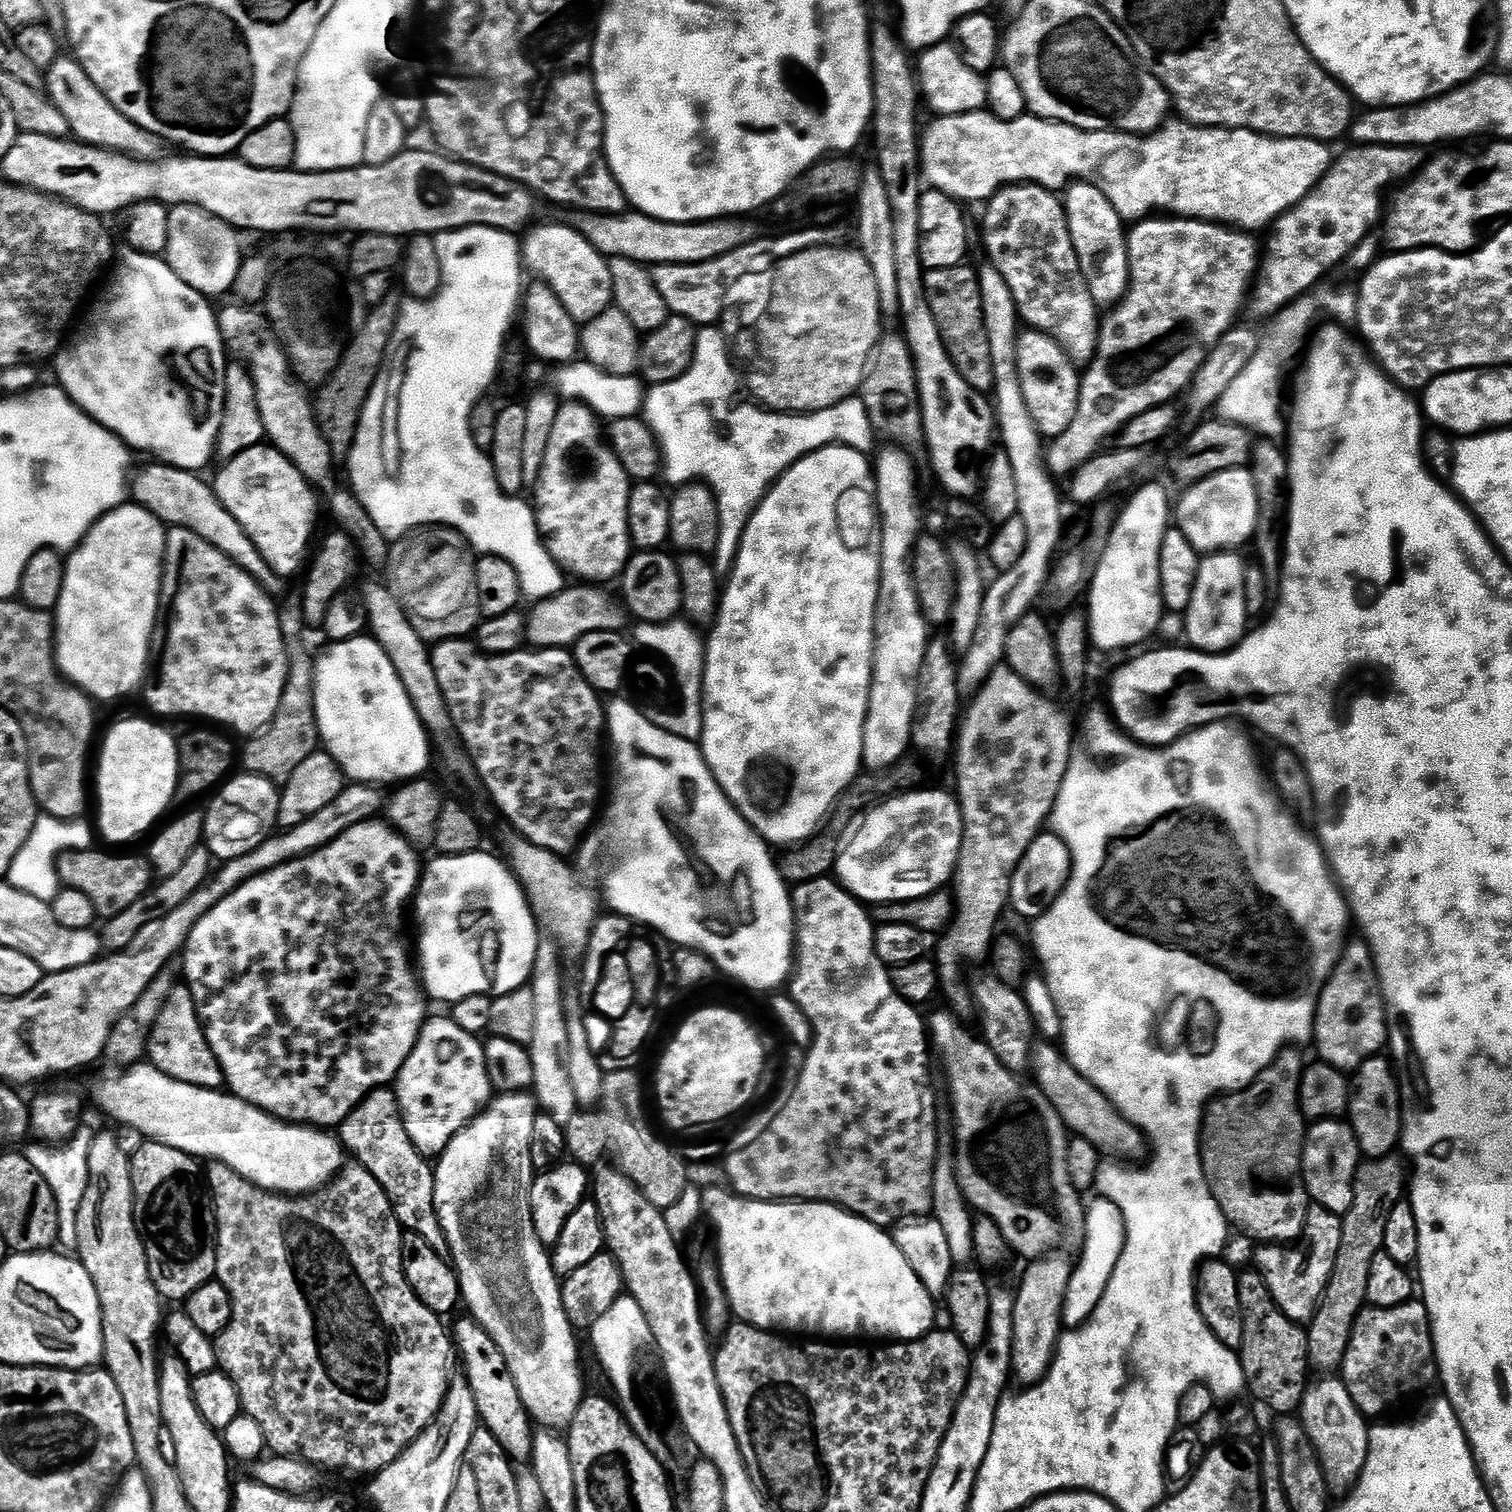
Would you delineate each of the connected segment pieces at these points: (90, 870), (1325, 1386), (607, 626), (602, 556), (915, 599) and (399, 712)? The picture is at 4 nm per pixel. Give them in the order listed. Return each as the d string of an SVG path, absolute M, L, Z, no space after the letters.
M95 847L73 848L56 860L56 873L61 885L82 890L90 902L94 902L97 917L111 918L122 914L126 906L134 906L153 887L154 869L143 855L115 856L112 852L96 852Z
M1341 1377L1326 1378L1318 1383L1315 1381L1309 1387L1300 1407L1300 1422L1317 1451L1326 1456L1327 1465L1332 1469L1335 1479L1337 1477L1347 1486L1360 1479L1361 1471L1366 1466L1366 1458L1369 1457L1371 1427L1367 1417L1354 1404Z
M594 586L582 587L586 588L565 587L563 592L552 596L549 600L539 601L533 607L536 609L530 612L528 619L529 645L536 648L567 649L569 646L574 646L586 634L594 634L598 630L618 632L625 627L623 625L625 613L623 611L620 613L604 593L598 592Z
M561 403L558 418L546 446L545 461L542 464L540 481L534 488L534 511L536 523L540 525L541 537L548 553L555 558L565 573L582 576L583 581L612 580L621 575L634 552L631 530L628 525L628 503L633 490L633 481L628 479L622 462L612 453L599 428L598 417L584 404Z
M881 447L875 453L876 460L874 456L882 550L876 607L876 661L872 664L872 693L864 727L864 764L872 770L889 768L909 755L912 721L918 707L920 671L930 639L930 625L920 605L916 580L912 577L912 554L922 535L920 527L924 524L920 492L916 489L916 468L903 447L892 447L896 448Z
M361 634L352 640L337 640L327 645L316 665L316 721L323 747L338 762L349 781L357 784L399 785L425 775L432 764L434 748L428 731L418 718L398 670L386 658L386 650L371 635Z

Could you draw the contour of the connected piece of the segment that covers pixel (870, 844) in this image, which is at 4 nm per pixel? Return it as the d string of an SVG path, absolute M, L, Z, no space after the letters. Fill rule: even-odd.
M932 791L906 792L875 805L863 817L864 825L857 830L856 837L854 832L851 839L843 845L836 857L834 872L840 883L856 895L857 900L868 906L913 900L941 891L947 885L944 883L953 879L964 846L964 811L959 799L951 791Z

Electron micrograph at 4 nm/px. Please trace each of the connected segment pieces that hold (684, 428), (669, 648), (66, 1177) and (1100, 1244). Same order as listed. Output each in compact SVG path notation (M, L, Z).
M701 327L696 333L696 353L691 366L678 378L647 389L642 419L660 444L663 479L668 479L672 486L693 482L707 484L716 496L720 537L714 563L717 572L728 574L736 562L740 540L756 507L789 468L811 452L829 446L840 445L871 453L877 447L878 432L859 398L803 414L778 412L756 402L747 404L739 400L736 395L740 388L742 392L742 380L736 377L736 368L728 357L728 340L718 329Z
M669 622L666 624L637 623L634 640L641 649L649 652L662 650L676 660L676 668L680 668L680 676L684 676L684 692L688 692L688 712L684 716L660 716L656 725L664 728L670 734L680 736L683 740L699 741L704 735L704 654L706 651L705 641L691 623Z
M80 1127L73 1136L60 1143L35 1142L26 1149L30 1166L46 1178L50 1190L54 1190L54 1198L58 1202L58 1218L60 1219L59 1243L75 1246L78 1242L78 1212L82 1200L86 1198L88 1179L90 1178L90 1146L92 1145L93 1129Z
M1096 1198L1093 1204L1087 1205L1082 1229L1083 1236L1084 1249L1080 1252L1080 1261L1075 1261L1064 1298L1062 1324L1068 1330L1081 1328L1092 1317L1098 1302L1102 1302L1102 1298L1106 1294L1106 1286L1114 1274L1114 1266L1118 1266L1118 1258L1124 1253L1126 1230L1122 1210L1118 1210L1118 1206L1114 1206L1114 1202Z

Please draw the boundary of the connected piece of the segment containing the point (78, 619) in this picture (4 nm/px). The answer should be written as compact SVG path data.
M125 502L96 521L79 548L67 557L62 598L54 610L56 666L65 680L88 693L93 701L120 700L143 682L152 656L152 635L160 612L160 579L167 556L166 526L150 509Z

